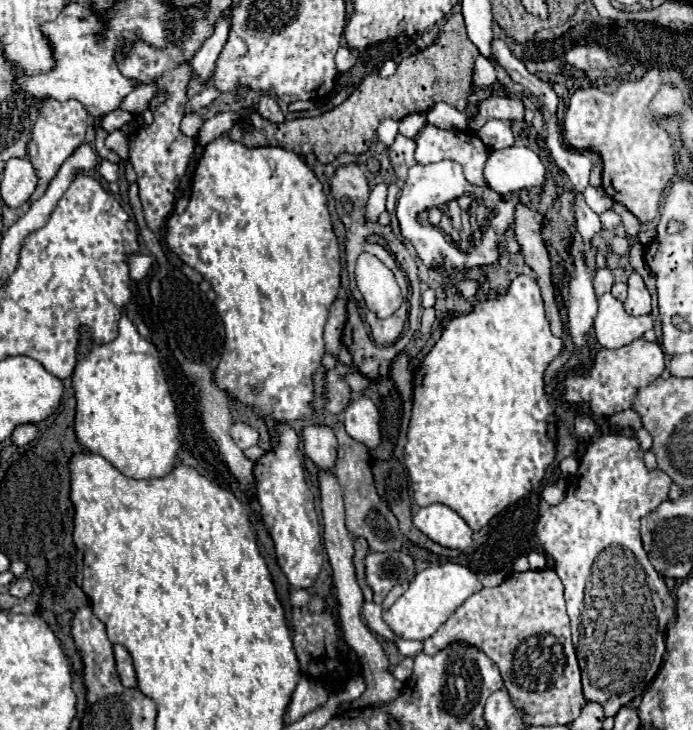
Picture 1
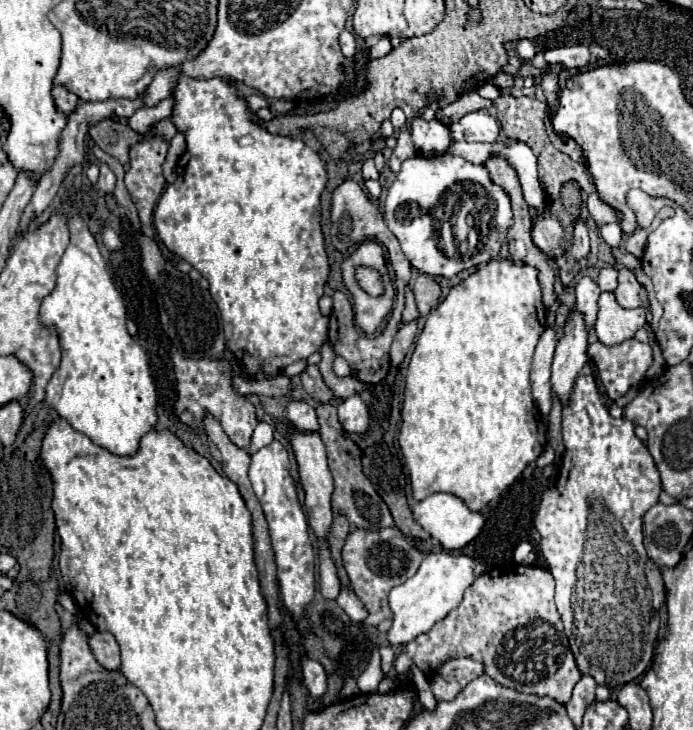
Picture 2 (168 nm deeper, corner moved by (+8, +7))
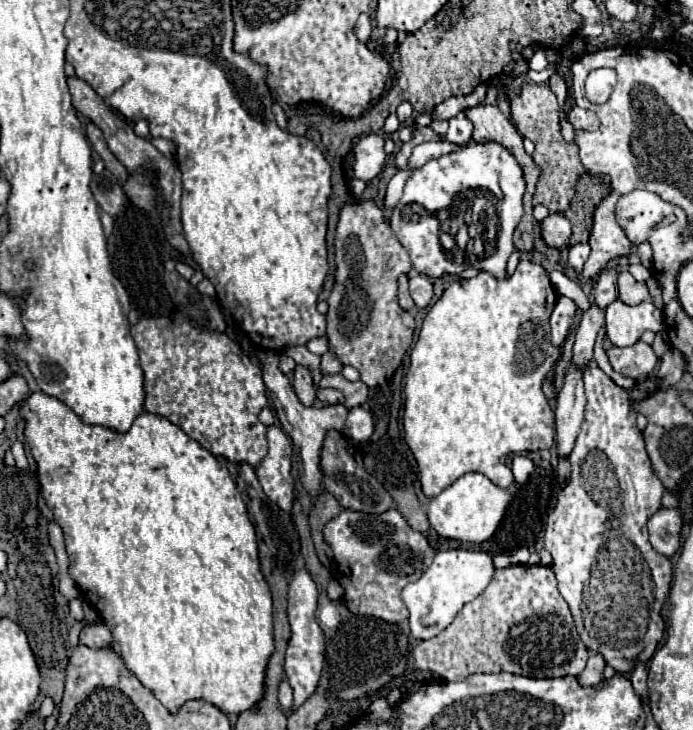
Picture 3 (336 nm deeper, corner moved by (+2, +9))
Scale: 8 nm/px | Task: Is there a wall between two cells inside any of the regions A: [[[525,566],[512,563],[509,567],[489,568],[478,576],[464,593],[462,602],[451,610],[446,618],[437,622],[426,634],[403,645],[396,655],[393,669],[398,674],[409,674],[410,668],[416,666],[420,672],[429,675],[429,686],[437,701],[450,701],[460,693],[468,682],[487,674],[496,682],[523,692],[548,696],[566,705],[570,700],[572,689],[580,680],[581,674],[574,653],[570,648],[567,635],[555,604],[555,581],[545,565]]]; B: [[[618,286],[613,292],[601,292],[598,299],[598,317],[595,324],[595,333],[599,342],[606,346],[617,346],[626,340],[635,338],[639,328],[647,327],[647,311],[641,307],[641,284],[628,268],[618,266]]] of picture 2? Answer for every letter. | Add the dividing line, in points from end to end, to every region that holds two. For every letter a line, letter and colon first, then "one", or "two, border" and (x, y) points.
A: two, border (485, 672), (483, 666), (478, 661), (461, 656), (444, 661), (428, 674)
B: two, border (613, 293), (615, 299), (623, 307), (640, 307)

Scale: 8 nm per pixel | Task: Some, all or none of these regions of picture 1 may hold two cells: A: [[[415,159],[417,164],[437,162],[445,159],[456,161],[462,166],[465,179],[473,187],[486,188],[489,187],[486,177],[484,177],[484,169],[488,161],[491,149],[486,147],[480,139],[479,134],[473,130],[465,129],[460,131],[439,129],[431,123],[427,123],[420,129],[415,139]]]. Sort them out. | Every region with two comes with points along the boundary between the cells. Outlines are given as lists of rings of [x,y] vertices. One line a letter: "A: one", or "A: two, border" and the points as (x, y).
A: one

